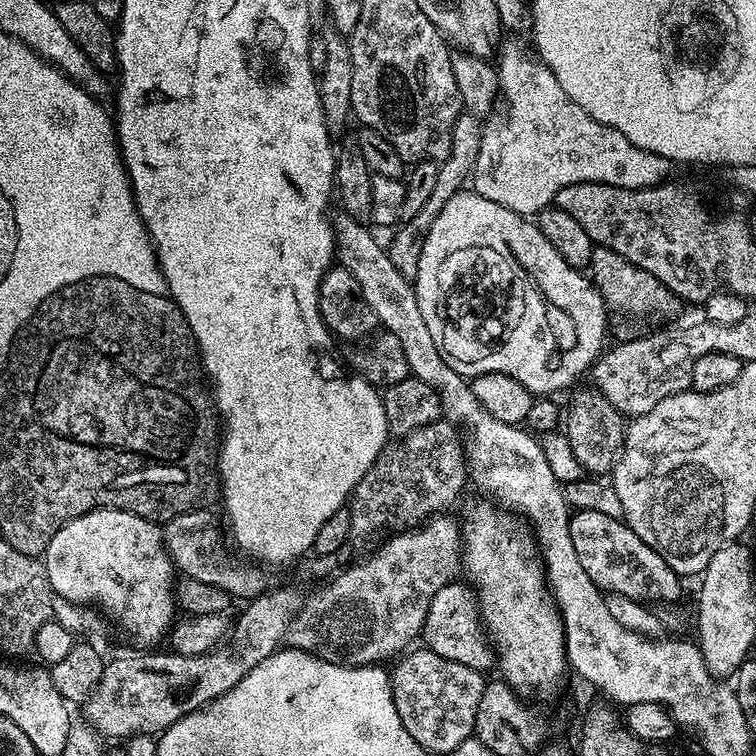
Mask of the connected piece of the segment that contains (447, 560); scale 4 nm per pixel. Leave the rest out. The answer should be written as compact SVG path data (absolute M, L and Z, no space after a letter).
M448 514L434 515L421 528L411 530L404 530L400 533L394 534L388 543L386 543L374 556L368 560L356 564L348 569L345 567L339 571L330 581L327 581L326 586L316 591L309 599L308 597L303 601L301 608L296 613L295 619L289 628L288 640L289 643L304 652L314 653L323 660L332 660L336 663L351 664L353 666L366 664L380 664L384 659L393 659L396 655L403 653L410 645L408 645L415 637L416 639L423 633L423 626L425 624L426 610L429 609L430 599L434 594L442 588L442 586L451 583L455 579L455 572L459 571L462 562L462 534L459 523L454 519L448 517Z

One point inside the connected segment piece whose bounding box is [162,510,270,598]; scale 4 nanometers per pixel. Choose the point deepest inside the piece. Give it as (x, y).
(191, 539)

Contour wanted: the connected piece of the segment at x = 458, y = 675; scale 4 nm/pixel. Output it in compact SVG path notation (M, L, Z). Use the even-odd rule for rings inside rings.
M423 646L417 648L417 652L409 651L401 655L395 661L396 669L394 667L391 669L394 706L398 710L398 718L402 718L402 726L406 726L414 742L424 747L425 753L447 754L475 733L478 698L482 698L486 680L481 673L474 671L470 666L462 666L462 662L450 662L450 658L442 658Z

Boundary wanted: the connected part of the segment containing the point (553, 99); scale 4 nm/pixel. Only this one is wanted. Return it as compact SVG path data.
M506 44L499 49L500 61L494 64L502 104L504 100L504 113L493 115L483 125L482 142L470 177L471 191L490 198L490 202L498 202L498 206L514 210L519 216L532 218L549 207L558 190L566 186L609 184L619 188L652 188L671 177L668 175L674 166L672 160L634 146L634 142L618 130L590 118L590 114L586 114L566 90L562 90L558 78L554 78L543 60L533 58L530 52L528 57L527 50L516 44Z

